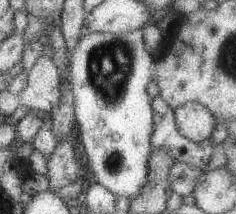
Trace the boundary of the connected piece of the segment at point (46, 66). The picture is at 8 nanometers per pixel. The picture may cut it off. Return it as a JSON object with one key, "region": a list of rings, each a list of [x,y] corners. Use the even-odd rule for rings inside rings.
{"region":[[[41,54],[28,71],[26,85],[16,94],[18,105],[50,113],[59,103],[59,77],[59,69],[53,60]]]}

